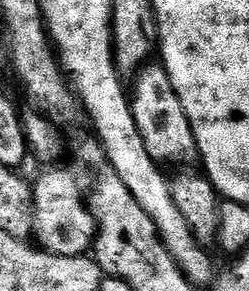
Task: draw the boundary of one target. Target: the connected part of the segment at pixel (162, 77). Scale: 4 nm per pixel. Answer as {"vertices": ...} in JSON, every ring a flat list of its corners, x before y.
{"vertices":[[151,61,137,72,134,81,130,109,134,114,136,129,140,129,140,137,144,137,144,149,148,149,155,161,175,163,178,169,197,164,200,156,196,133,192,131,188,113,184,113,184,105,180,105,180,97,172,89,172,77,165,67,161,62]]}

